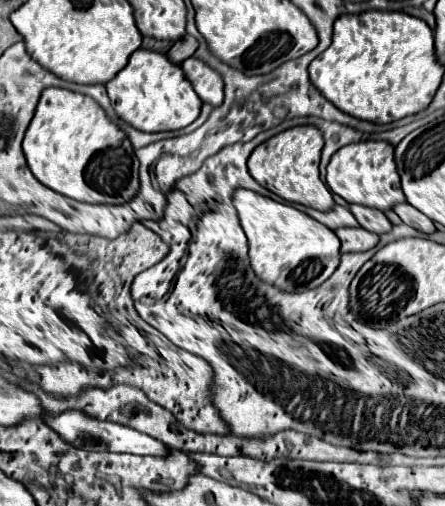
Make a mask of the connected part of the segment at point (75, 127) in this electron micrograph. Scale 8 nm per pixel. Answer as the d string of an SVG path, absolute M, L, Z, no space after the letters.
M45 89L25 133L23 151L31 173L45 187L75 201L123 205L139 191L139 161L127 135L87 95Z

